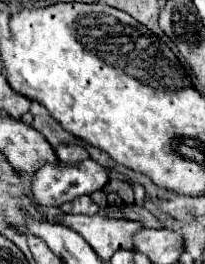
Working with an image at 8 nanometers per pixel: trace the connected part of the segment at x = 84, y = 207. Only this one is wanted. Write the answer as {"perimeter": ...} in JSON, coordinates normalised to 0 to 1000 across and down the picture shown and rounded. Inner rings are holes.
{"perimeter":[[[380,746],[322,777],[293,777],[302,807],[371,807],[371,814],[459,814],[478,807],[478,777],[439,746]]]}

